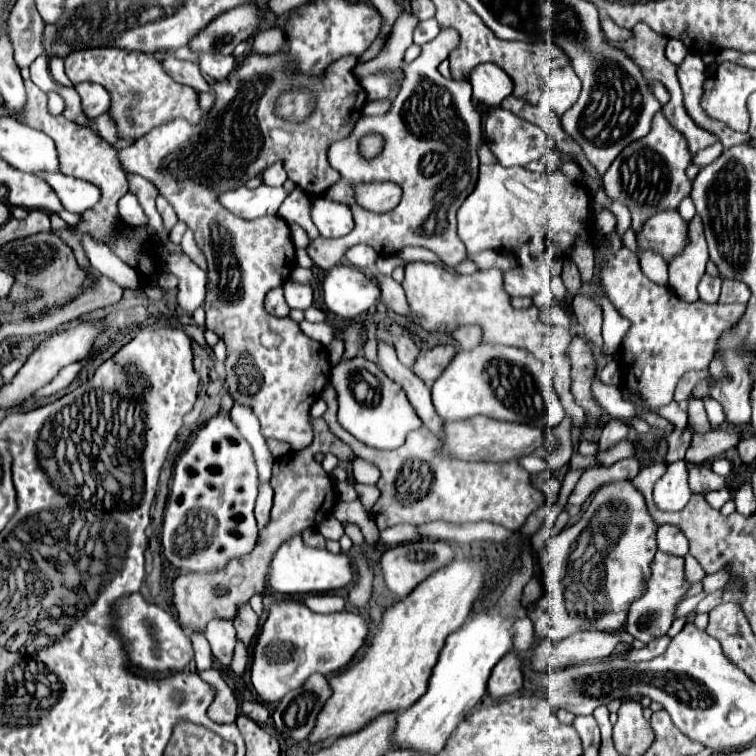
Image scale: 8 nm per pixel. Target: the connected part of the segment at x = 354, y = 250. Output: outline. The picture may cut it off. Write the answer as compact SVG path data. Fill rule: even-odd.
M355 245L347 251L345 259L357 267L357 269L369 269L375 265L375 261L379 259L379 255L369 247L369 245Z

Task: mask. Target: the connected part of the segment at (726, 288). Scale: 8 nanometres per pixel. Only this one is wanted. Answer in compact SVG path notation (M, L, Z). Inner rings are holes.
M723 279L723 289L719 303L747 303L751 297L751 289L737 279Z

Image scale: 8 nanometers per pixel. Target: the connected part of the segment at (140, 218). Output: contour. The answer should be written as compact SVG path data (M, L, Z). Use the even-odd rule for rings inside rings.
M125 193L121 199L119 199L119 219L123 221L125 227L141 227L145 225L145 215L143 215L143 209L137 201L137 197L133 193Z

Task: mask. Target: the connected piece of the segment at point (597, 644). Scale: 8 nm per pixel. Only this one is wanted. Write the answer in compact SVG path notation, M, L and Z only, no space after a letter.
M625 627L619 631L579 631L555 645L555 665L567 667L609 657L619 643L631 643L631 639Z

